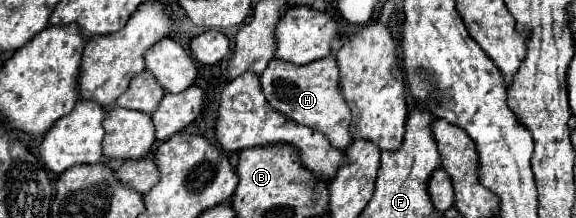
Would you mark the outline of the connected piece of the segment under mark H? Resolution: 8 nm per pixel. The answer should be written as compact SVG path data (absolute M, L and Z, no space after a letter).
M324 57L308 65L294 65L282 59L272 59L264 69L262 89L268 103L282 115L298 121L300 125L312 127L322 133L336 149L346 149L352 143L350 137L350 109L340 91L340 73L336 57Z

